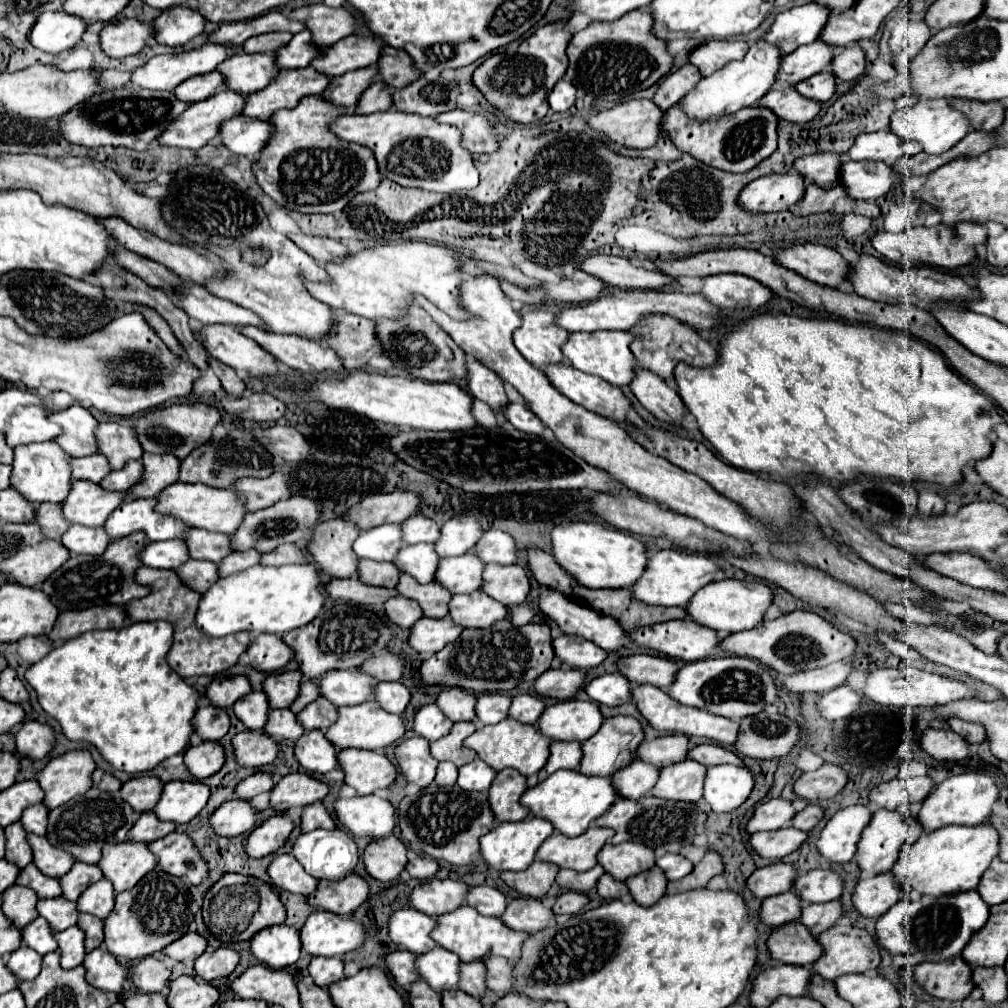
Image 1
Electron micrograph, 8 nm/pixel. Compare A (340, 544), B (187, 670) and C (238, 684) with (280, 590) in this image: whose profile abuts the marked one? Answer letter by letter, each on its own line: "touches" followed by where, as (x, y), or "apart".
A: touches (316, 568)
B: touches (211, 635)
C: apart

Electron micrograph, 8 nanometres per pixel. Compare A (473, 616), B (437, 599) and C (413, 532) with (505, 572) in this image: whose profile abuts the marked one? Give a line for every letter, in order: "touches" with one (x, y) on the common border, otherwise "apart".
A: touches (492, 597)
B: apart
C: apart

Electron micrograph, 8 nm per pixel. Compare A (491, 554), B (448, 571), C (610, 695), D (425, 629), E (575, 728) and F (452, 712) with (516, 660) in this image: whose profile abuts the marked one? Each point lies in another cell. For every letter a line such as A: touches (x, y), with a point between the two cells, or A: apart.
A: apart
B: apart
C: apart
D: touches (449, 642)
E: apart
F: touches (459, 687)

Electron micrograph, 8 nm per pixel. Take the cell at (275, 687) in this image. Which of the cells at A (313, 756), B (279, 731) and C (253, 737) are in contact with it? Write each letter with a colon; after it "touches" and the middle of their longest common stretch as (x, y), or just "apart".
A: apart
B: touches (279, 708)
C: apart

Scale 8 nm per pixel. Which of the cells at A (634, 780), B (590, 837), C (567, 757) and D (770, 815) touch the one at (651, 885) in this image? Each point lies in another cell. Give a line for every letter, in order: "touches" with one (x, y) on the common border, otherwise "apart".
A: apart
B: apart
C: apart
D: apart

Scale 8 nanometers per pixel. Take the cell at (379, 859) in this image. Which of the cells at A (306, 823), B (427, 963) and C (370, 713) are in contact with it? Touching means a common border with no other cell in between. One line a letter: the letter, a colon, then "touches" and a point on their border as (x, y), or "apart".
A: apart
B: apart
C: apart

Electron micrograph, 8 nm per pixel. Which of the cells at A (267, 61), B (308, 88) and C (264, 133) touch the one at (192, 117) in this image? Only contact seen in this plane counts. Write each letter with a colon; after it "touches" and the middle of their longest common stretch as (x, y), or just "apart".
A: touches (235, 91)
B: touches (244, 105)
C: touches (222, 123)

